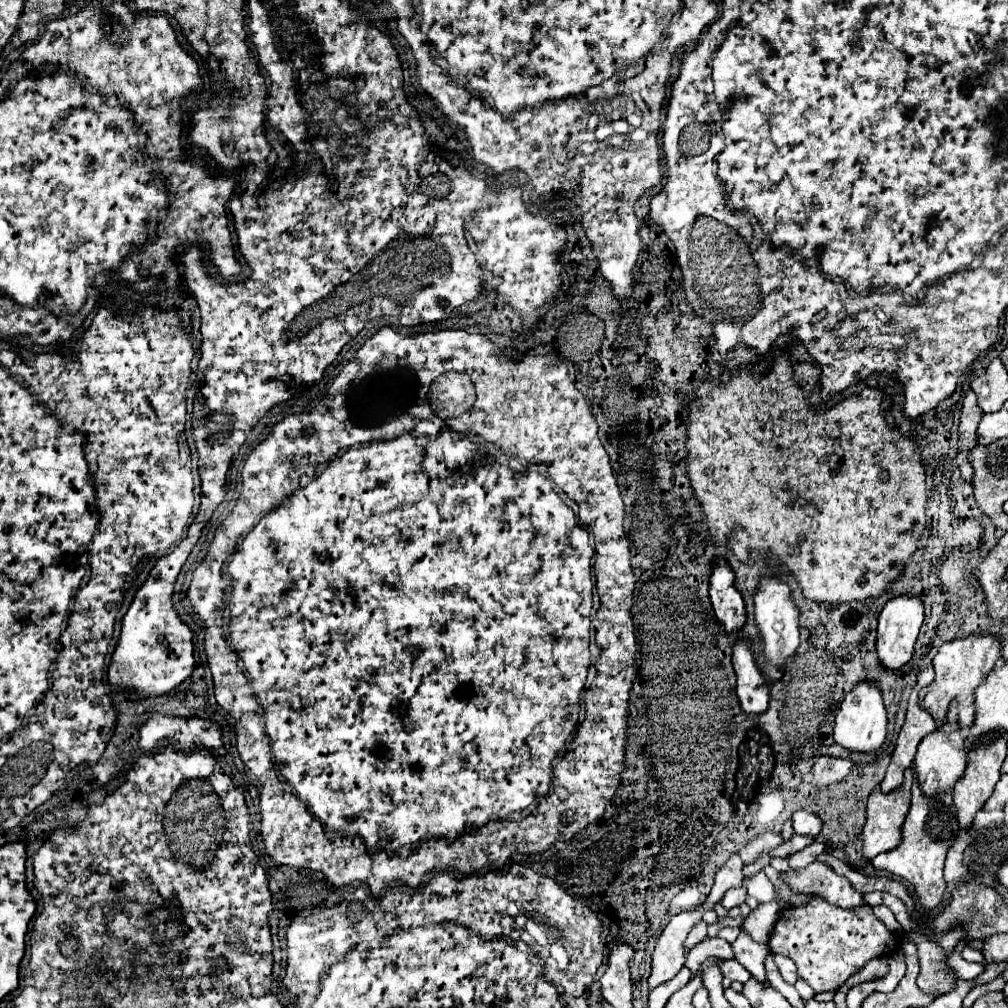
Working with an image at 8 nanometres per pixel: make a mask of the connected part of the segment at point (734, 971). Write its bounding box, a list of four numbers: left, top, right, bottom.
[721,959,751,983]

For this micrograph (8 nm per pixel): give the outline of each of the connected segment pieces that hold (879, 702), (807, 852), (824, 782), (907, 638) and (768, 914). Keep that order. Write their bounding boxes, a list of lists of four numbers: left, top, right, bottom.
[[833,681,887,753],[787,841,825,869],[811,757,853,789],[877,597,923,671],[741,901,779,943]]

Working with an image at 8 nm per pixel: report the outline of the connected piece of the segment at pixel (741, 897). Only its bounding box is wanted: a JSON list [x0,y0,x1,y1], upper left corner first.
[721,887,747,911]

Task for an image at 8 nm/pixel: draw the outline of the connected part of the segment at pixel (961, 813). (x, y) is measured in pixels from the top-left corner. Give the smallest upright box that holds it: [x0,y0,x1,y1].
[953,739,1007,831]

